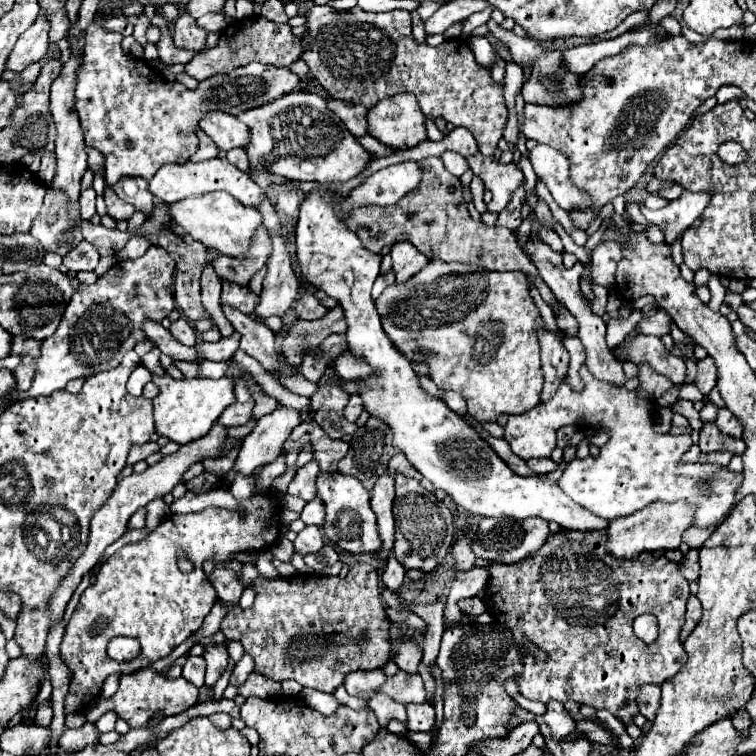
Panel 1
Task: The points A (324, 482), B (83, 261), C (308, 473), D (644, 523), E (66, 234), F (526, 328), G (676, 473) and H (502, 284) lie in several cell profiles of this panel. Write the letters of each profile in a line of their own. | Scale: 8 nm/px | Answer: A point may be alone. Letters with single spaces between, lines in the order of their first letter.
A
B
C
D
E
F H
G

